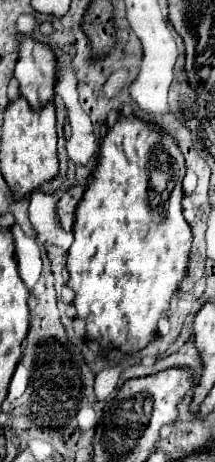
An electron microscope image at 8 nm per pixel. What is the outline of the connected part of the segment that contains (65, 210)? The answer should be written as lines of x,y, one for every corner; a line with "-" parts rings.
72,186
68,192
62,194
56,210
58,210
58,218
60,218
60,224
66,232
72,232
72,224
74,224
74,210
78,206
78,202
82,200
84,196
84,190
86,186

